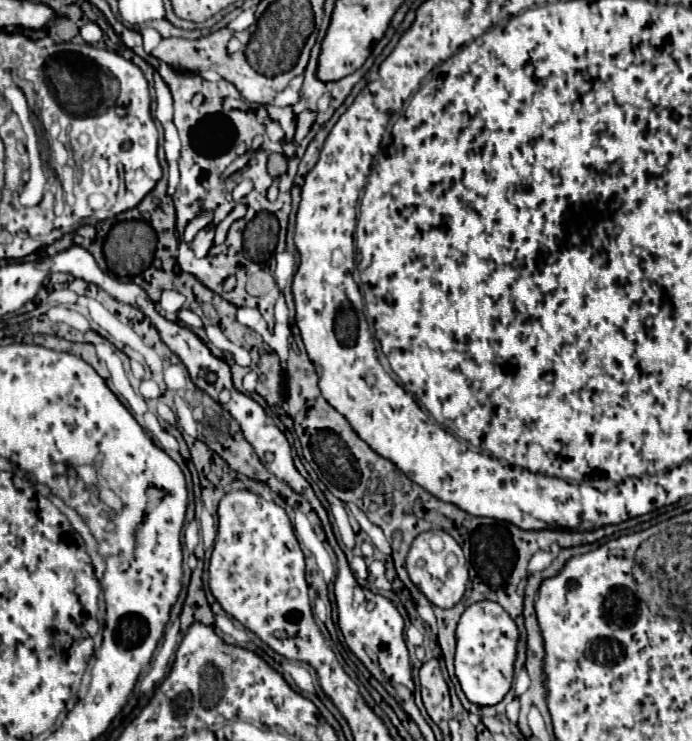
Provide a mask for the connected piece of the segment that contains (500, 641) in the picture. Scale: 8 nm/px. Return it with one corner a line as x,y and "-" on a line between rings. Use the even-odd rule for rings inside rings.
474,603
462,613
456,633
454,665
456,677
470,703
478,707
492,707
504,699
512,683
516,643
518,643
516,623
498,603

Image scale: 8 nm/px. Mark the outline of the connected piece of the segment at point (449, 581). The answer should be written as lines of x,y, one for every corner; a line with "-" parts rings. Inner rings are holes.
426,531
426,533
420,533
412,541
408,557
406,557
406,571
408,571
410,579
412,579
412,583
436,607
454,607
462,599
462,595
466,591
466,585
469,582
469,568
470,563
468,563
468,559
466,560
462,547
446,531
-
434,533
444,539
442,553
434,553
430,549
430,545
428,545
430,535
434,535

